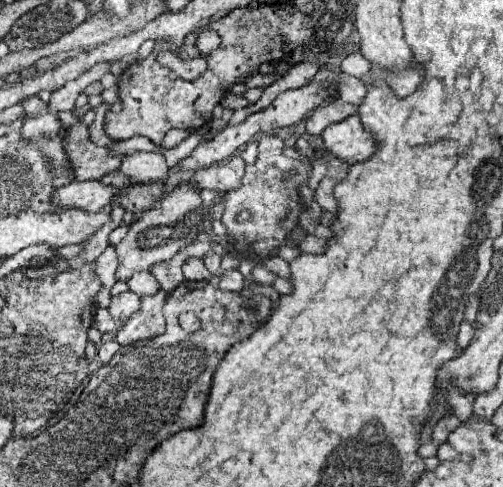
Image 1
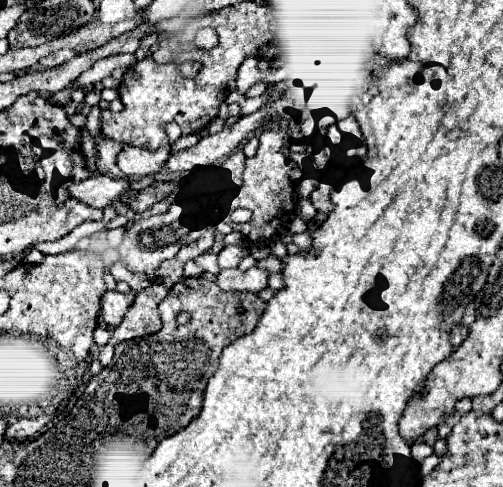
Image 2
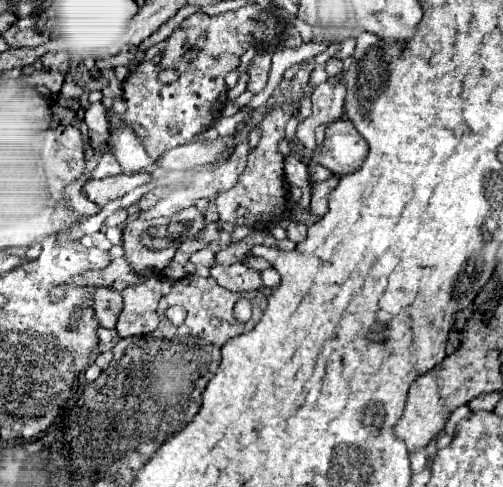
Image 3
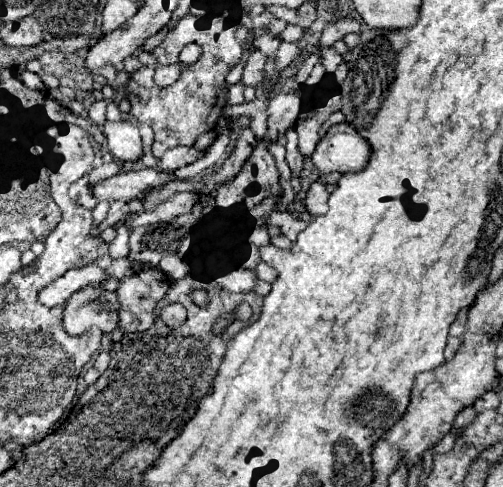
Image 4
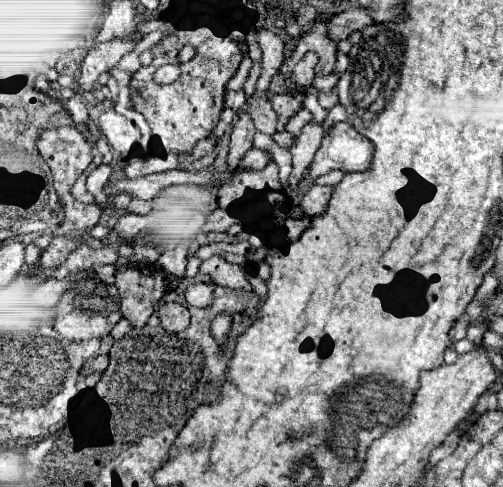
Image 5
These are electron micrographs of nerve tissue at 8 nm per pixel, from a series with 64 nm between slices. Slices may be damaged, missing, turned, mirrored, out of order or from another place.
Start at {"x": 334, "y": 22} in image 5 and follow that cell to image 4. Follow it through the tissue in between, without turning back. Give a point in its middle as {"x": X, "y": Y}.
{"x": 336, "y": 32}

